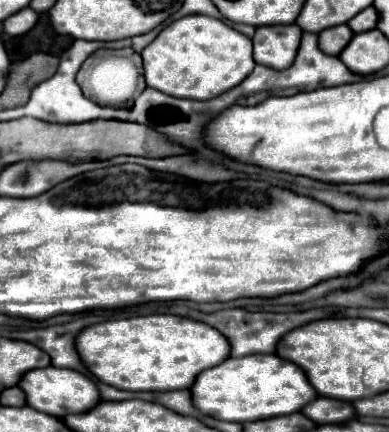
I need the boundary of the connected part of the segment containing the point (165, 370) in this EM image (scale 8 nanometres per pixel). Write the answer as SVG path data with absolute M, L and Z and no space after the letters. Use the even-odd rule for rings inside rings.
M150 314L150 316L134 316L126 320L108 320L100 324L92 324L82 328L76 336L76 350L82 364L104 384L110 384L120 390L180 390L190 388L192 380L204 370L212 368L212 364L220 364L220 360L228 358L228 340L220 336L220 332L208 328L204 322L196 322L182 316L172 314Z

